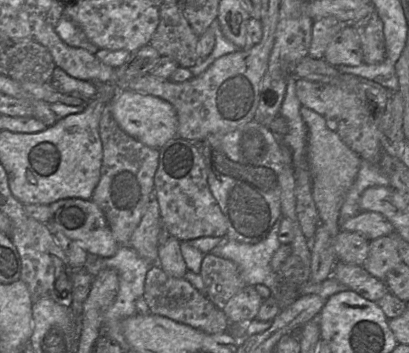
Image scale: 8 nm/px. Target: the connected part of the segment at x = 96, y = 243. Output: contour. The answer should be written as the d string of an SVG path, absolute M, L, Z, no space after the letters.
M82 198L60 199L50 204L52 218L48 223L53 231L59 231L80 243L88 253L100 257L112 257L120 247L114 239L103 210L92 200Z

